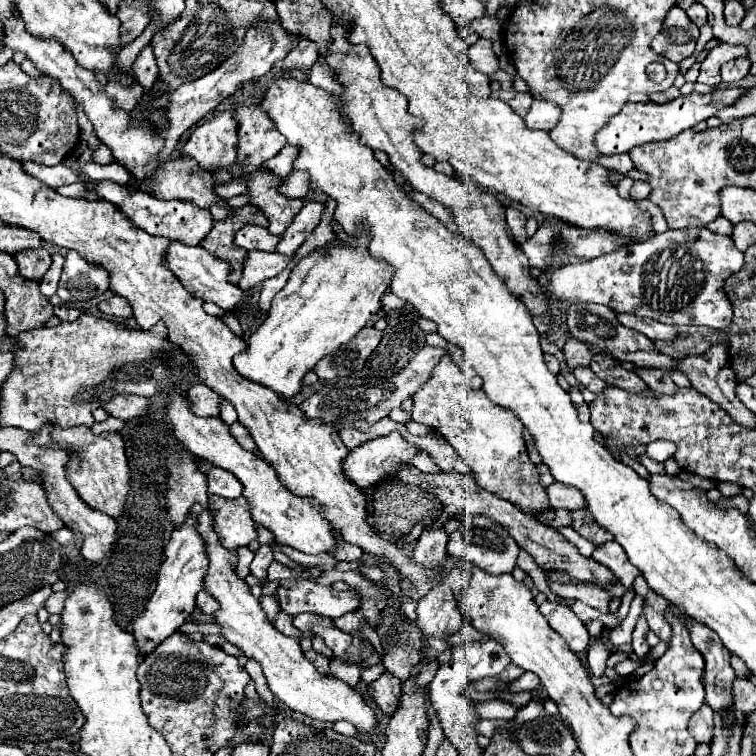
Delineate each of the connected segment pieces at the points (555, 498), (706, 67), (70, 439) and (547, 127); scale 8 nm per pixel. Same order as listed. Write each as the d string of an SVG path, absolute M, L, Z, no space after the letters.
M554 482L550 484L548 488L548 496L550 496L550 504L554 510L560 510L560 508L566 508L566 510L580 510L580 508L586 508L584 506L584 496L578 488L572 488L572 486L564 486L560 482Z
M720 44L720 48L712 50L706 60L700 64L700 76L698 82L708 84L708 86L718 86L720 84L720 66L736 56L746 56L744 48L740 46L730 46L730 44Z
M86 426L52 428L50 434L52 434L54 442L70 444L70 446L80 450L82 460L72 456L68 466L66 466L68 480L72 482L74 490L78 492L78 496L90 508L96 508L98 512L104 512L104 514L108 514L108 516L118 520L124 514L124 504L126 504L126 498L128 498L128 492L130 492L130 468L128 468L122 436L118 432L106 432L106 434L98 434L96 436Z
M534 100L530 112L524 120L526 120L528 128L532 128L532 130L550 132L560 120L560 108L556 108L556 104L546 102L546 100Z

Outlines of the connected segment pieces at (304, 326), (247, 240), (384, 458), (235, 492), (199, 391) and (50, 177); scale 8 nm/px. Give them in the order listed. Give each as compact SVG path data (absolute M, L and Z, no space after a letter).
M360 224L356 234L334 238L302 258L288 284L274 296L270 314L250 336L248 348L234 356L236 370L290 400L300 392L302 376L326 354L354 338L380 310L380 296L390 286L394 268L368 252L368 230Z
M246 224L234 234L234 244L244 250L264 250L274 252L276 244L280 242L280 236L274 236L268 232L268 228Z
M392 432L384 438L352 448L342 462L342 470L344 476L358 488L372 488L380 480L392 478L400 462L410 464L410 458L416 452L418 448L412 448L412 444L404 442L402 436Z
M212 468L208 472L208 494L216 494L216 496L232 500L232 498L242 496L242 484L230 472Z
M194 384L190 386L188 396L192 400L192 412L196 416L220 416L220 394L208 390L204 384Z
M22 162L24 164L24 170L42 180L46 186L50 188L58 188L58 186L64 186L64 184L72 184L72 182L82 182L82 178L72 170L72 168L66 168L64 164L58 164L58 166L40 166L40 164L32 164L32 162Z

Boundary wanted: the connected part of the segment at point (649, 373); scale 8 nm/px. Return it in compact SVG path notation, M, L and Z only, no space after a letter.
M638 368L638 374L642 376L642 380L646 380L646 384L656 390L656 392L664 392L664 394L674 394L678 390L678 386L672 382L672 378L666 372L656 372L650 368Z

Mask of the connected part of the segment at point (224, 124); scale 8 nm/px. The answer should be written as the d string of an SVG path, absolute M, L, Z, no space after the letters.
M232 110L196 126L180 156L192 158L206 172L230 168L236 162L236 122L232 120Z

